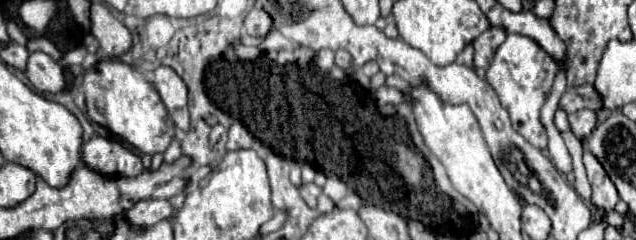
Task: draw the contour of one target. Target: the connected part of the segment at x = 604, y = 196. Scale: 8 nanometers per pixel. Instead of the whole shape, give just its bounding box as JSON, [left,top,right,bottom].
[583,150,619,210]

